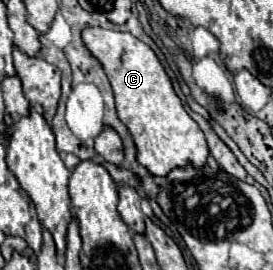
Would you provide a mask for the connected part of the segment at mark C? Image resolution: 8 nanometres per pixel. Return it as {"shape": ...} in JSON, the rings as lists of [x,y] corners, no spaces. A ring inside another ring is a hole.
{"shape":[[[97,26],[85,28],[81,32],[81,40],[91,56],[99,60],[103,72],[109,78],[117,116],[127,126],[135,142],[137,162],[153,176],[165,176],[169,170],[185,166],[187,162],[197,164],[199,168],[205,166],[209,156],[205,136],[185,112],[155,52],[129,32],[105,30]]]}

